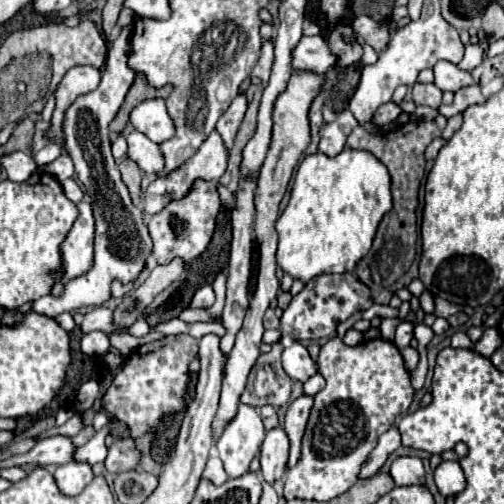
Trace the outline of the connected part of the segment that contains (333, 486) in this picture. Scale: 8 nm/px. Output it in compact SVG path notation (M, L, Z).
M335 337L321 347L317 365L319 373L327 379L327 385L323 391L315 395L315 405L311 409L311 417L301 443L301 459L285 475L285 499L329 501L353 487L361 471L361 465L365 463L367 455L375 449L379 435L391 429L395 425L395 417L407 413L413 401L409 373L403 367L399 349L391 341L373 339L359 343L357 347L347 347L339 337Z

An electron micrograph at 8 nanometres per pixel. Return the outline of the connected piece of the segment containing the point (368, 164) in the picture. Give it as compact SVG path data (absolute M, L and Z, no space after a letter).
M345 149L335 159L323 153L307 155L295 173L289 205L275 223L275 229L279 233L277 265L283 269L283 273L289 273L293 279L299 279L307 285L311 279L323 273L353 271L355 265L369 253L377 225L383 219L383 215L391 209L389 187L391 187L391 177L387 167L369 151Z

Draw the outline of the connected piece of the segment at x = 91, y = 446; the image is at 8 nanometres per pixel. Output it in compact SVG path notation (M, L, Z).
M109 429L97 431L95 437L93 437L87 445L83 445L83 447L79 447L79 449L75 451L75 457L73 457L73 459L75 459L75 461L89 461L91 465L105 461L105 457L107 457L107 447L105 447L105 437L107 437L107 433L109 433Z

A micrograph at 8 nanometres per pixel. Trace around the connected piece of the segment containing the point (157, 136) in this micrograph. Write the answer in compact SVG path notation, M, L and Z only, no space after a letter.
M149 99L145 103L139 103L131 111L129 121L139 133L147 135L153 143L163 143L175 135L173 121L167 113L163 99Z

